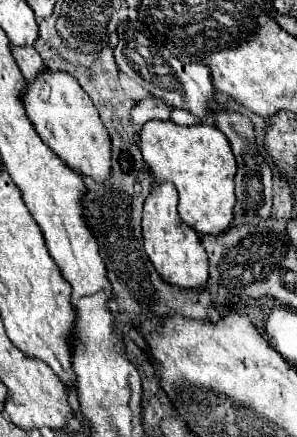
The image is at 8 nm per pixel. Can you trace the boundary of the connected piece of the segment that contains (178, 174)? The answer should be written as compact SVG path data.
M151 120L141 132L141 154L157 182L173 182L179 192L179 216L197 234L225 234L233 222L235 206L235 174L237 162L233 158L229 140L211 124L179 126L175 122Z

